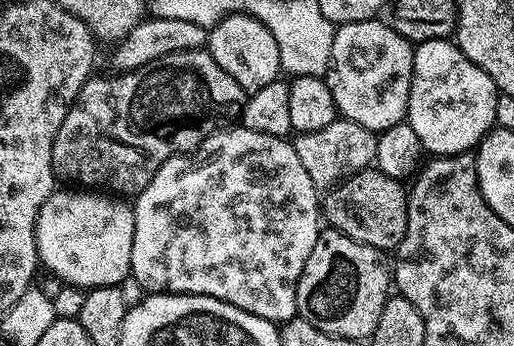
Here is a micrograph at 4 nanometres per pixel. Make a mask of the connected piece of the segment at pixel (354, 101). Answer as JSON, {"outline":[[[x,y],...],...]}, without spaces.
{"outline":[[[379,18],[336,25],[331,62],[325,75],[336,111],[353,124],[376,132],[402,123],[407,116],[414,59],[415,46],[400,36],[394,25],[386,26]]]}

